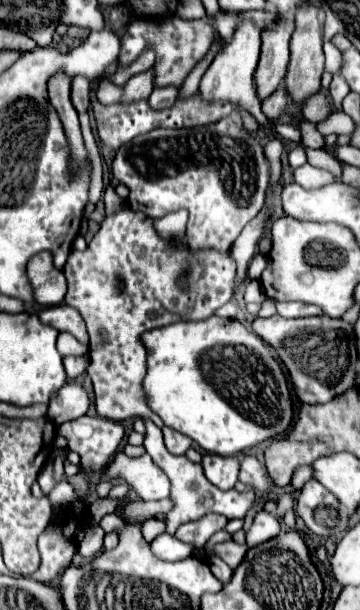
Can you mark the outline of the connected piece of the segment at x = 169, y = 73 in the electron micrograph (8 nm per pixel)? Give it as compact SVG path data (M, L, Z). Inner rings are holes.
M140 16L140 22L132 22L124 36L120 48L120 64L130 66L142 52L154 50L156 64L154 64L154 86L176 86L180 88L192 68L210 52L212 44L220 40L218 52L224 48L226 40L206 24L206 20L182 20L178 16ZM156 28L156 30L154 30Z

